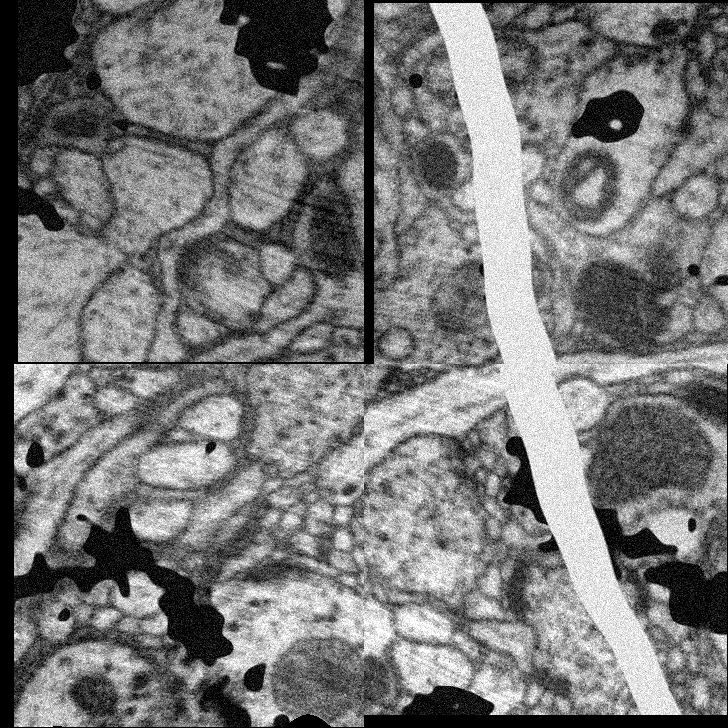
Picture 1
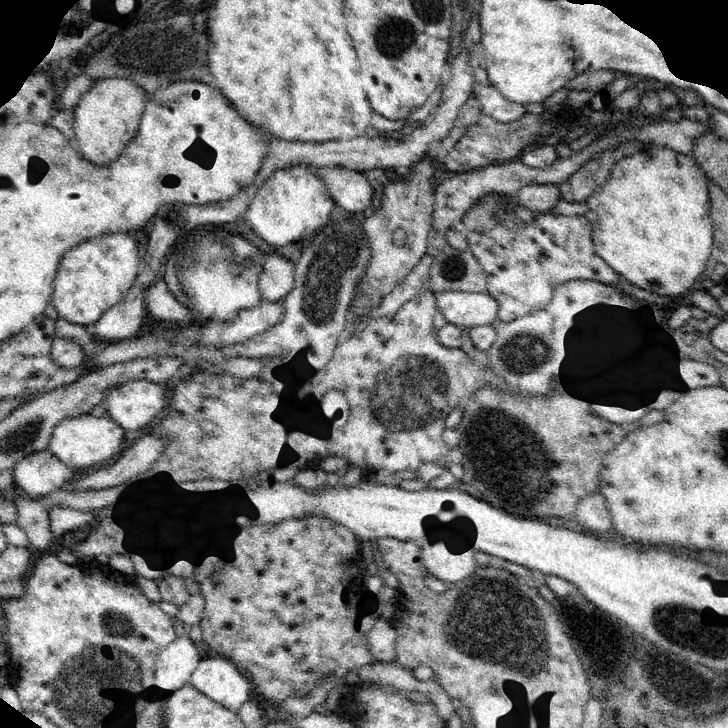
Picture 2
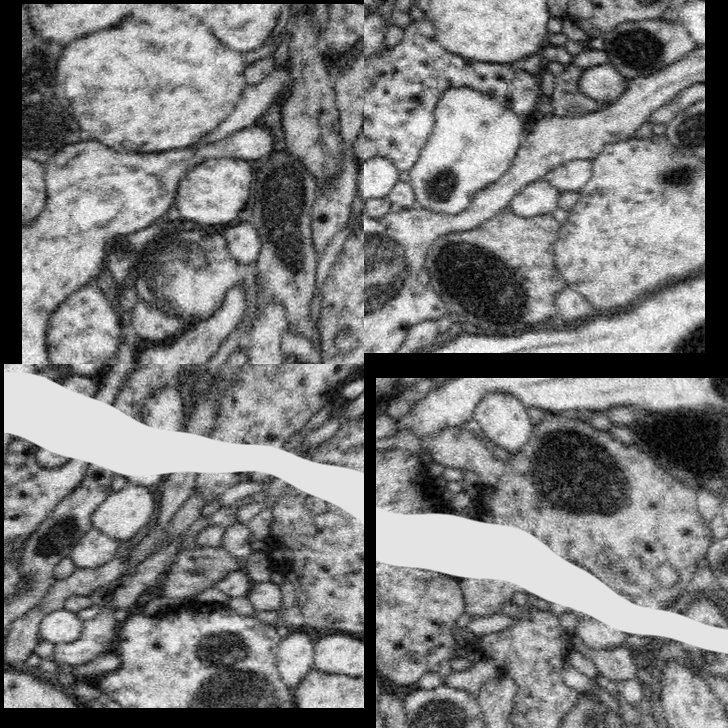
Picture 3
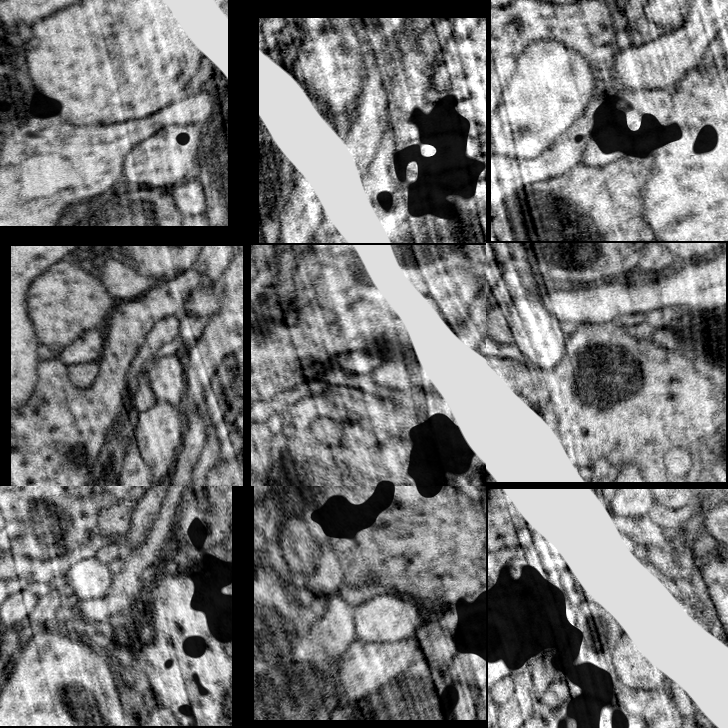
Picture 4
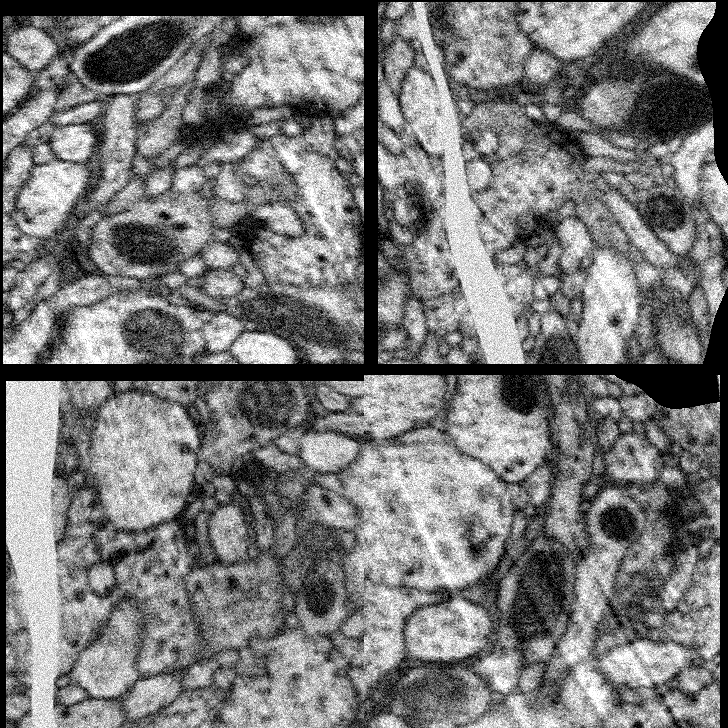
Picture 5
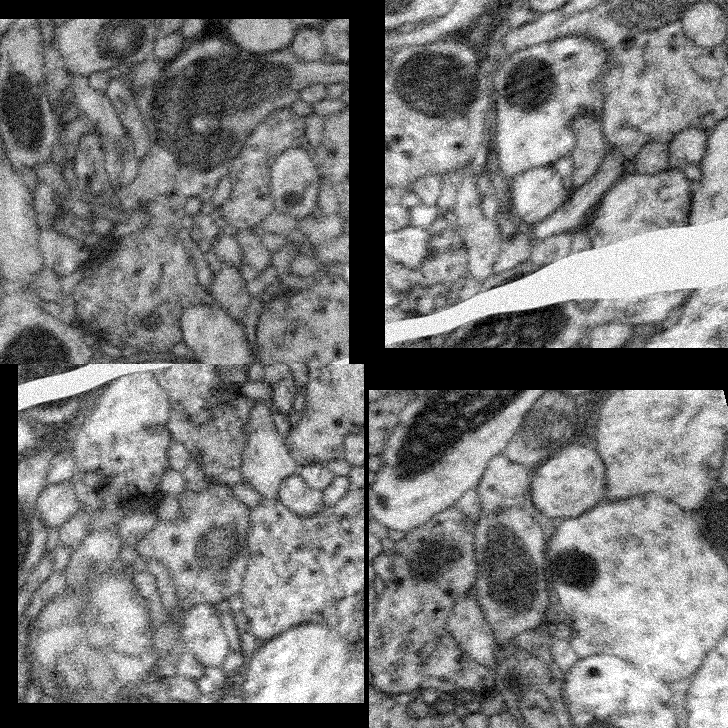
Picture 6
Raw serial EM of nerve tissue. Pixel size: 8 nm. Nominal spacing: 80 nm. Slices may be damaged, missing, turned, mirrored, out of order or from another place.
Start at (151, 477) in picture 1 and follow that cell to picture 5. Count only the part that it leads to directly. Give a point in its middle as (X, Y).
(56, 182)

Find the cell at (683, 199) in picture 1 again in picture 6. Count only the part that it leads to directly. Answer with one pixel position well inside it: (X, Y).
(266, 456)

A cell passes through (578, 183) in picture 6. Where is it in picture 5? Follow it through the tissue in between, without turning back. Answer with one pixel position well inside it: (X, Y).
(20, 163)

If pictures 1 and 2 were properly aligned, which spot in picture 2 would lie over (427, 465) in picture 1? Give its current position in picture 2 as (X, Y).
(317, 554)

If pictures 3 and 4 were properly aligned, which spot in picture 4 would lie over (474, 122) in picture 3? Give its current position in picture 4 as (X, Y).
(552, 64)

